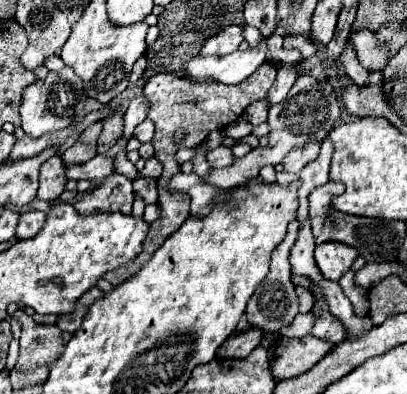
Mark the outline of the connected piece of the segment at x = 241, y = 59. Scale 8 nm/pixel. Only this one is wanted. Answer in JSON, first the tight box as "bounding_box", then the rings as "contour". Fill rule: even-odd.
{"bounding_box":[185,39,265,85],"contour":[[[265,39],[259,47],[249,47],[245,51],[233,51],[229,55],[217,55],[217,57],[205,57],[197,55],[185,63],[185,77],[191,79],[213,79],[219,83],[235,85],[245,81],[249,75],[257,71],[259,65],[263,65],[265,59]]]}

